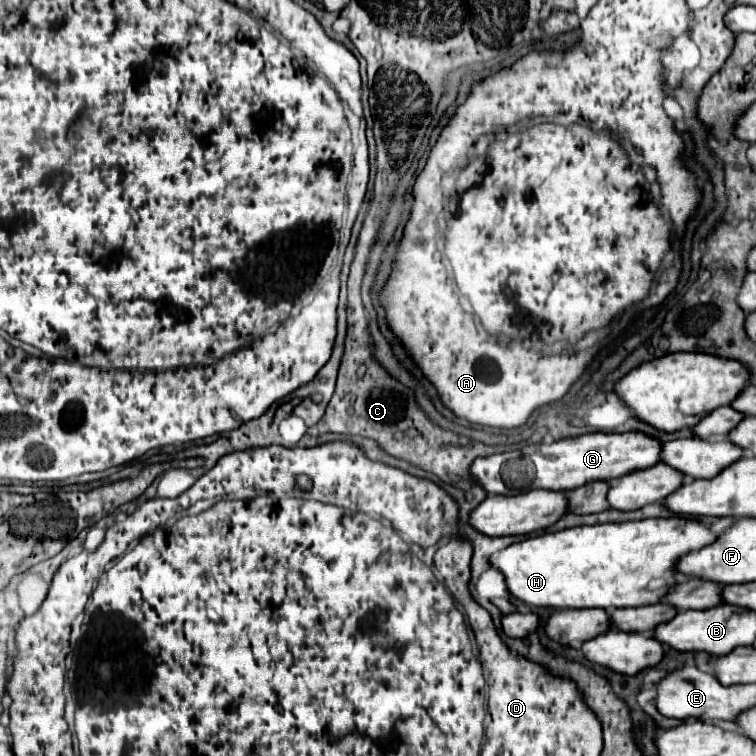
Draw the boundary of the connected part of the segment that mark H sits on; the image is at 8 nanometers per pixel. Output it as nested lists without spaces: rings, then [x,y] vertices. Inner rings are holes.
[[[684,517],[582,525],[514,543],[492,555],[490,565],[504,575],[508,591],[526,605],[558,609],[640,607],[658,603],[670,591],[674,563],[682,555],[714,539],[710,529]]]

